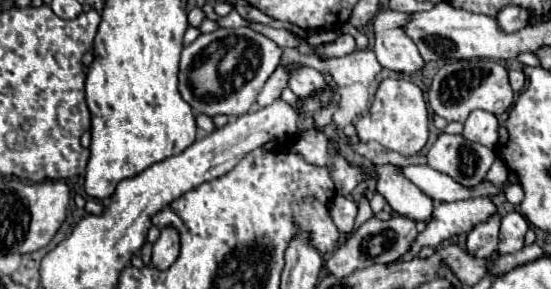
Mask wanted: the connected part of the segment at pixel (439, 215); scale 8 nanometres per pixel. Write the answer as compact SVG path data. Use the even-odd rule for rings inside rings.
M467 199L467 201L455 201L455 203L439 203L435 205L433 221L427 223L427 229L417 235L411 251L401 259L413 259L423 245L437 247L445 239L469 233L477 223L485 221L491 213L495 213L495 205L491 199Z

